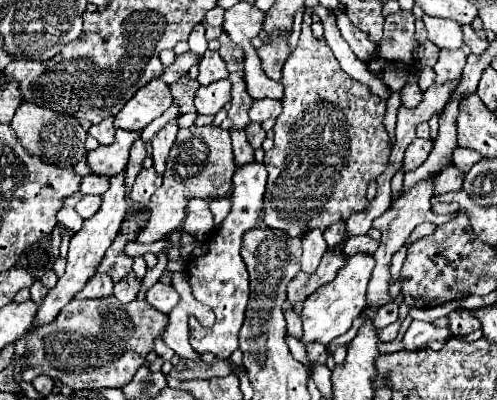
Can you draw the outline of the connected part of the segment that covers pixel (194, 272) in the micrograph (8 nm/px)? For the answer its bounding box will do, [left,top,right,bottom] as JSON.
[186,162,266,358]

